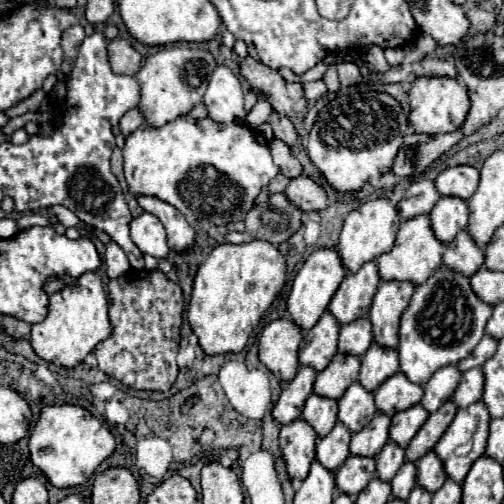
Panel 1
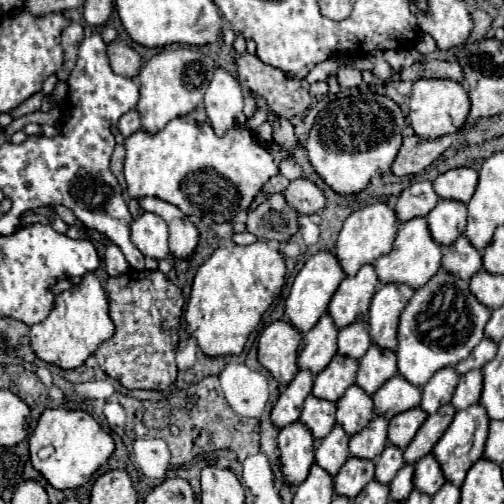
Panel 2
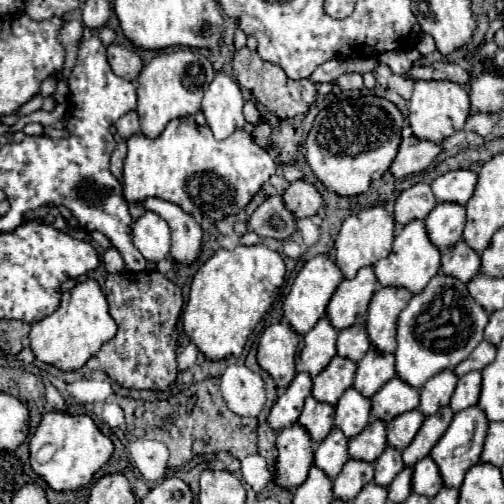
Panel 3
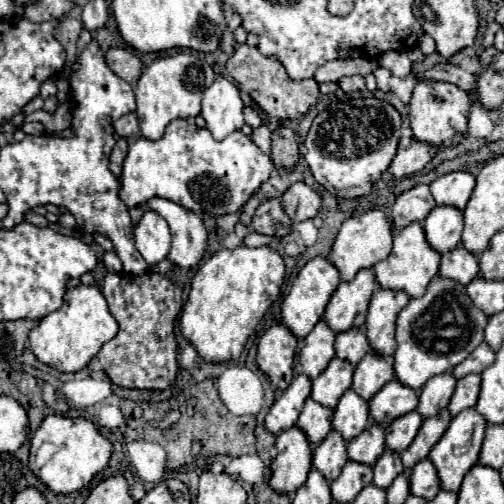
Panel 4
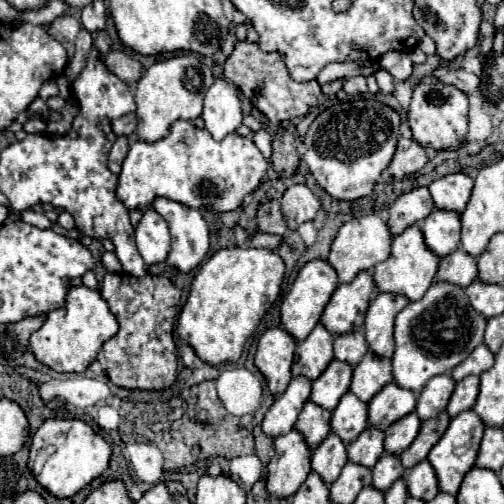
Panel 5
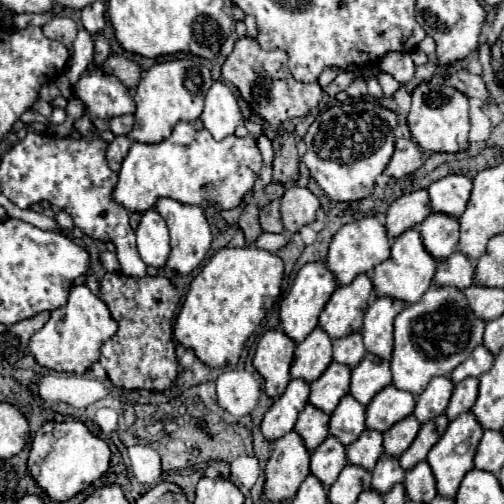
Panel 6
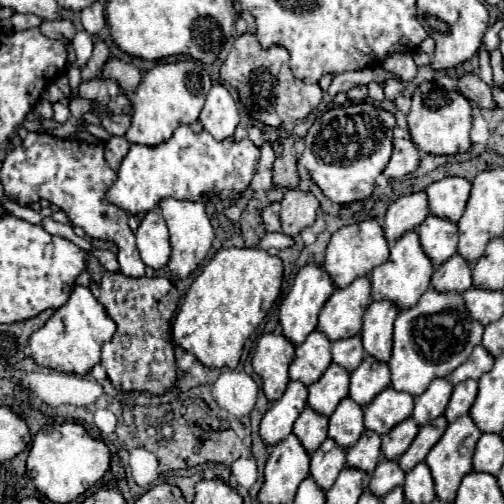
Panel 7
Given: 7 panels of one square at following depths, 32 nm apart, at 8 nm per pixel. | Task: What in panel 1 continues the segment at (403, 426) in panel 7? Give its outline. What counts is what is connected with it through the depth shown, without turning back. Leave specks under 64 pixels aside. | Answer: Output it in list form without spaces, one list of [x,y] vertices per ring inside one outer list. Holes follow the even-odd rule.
[[[416,404],[412,408],[406,408],[402,412],[396,412],[392,416],[392,428],[390,428],[390,438],[400,444],[402,448],[408,446],[408,442],[414,438],[414,434],[422,428],[422,424],[428,420],[430,412],[422,406]]]

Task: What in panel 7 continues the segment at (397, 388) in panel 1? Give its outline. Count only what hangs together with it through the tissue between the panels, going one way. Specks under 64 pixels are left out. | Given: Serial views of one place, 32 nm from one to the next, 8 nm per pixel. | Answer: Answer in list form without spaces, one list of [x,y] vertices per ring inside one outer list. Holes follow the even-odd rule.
[[[388,386],[364,408],[364,426],[382,436],[398,422],[406,420],[412,414],[412,408],[414,398],[408,392],[398,392]]]

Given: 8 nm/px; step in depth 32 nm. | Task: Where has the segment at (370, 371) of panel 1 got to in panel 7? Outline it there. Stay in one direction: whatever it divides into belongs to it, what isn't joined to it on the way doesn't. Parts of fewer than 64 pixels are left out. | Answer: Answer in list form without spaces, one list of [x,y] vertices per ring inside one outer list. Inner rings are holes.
[[[366,358],[352,374],[350,374],[350,398],[360,406],[372,402],[372,398],[390,386],[390,368],[386,362],[378,362],[374,358]]]

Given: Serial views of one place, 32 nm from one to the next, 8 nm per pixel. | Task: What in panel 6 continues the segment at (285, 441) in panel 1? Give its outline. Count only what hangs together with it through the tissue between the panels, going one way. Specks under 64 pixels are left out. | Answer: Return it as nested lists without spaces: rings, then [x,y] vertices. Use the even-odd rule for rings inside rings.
[[[294,430],[274,440],[272,446],[274,452],[266,464],[264,500],[290,502],[310,474],[310,452]]]

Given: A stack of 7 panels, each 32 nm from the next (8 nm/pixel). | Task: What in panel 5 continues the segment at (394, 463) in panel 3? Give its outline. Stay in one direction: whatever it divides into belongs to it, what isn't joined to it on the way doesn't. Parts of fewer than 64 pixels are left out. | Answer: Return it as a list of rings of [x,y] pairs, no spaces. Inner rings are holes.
[[[384,452],[380,456],[380,460],[376,462],[376,466],[372,468],[372,474],[374,474],[372,486],[386,492],[392,486],[394,480],[398,480],[400,476],[404,476],[404,466],[400,462],[400,456]]]

